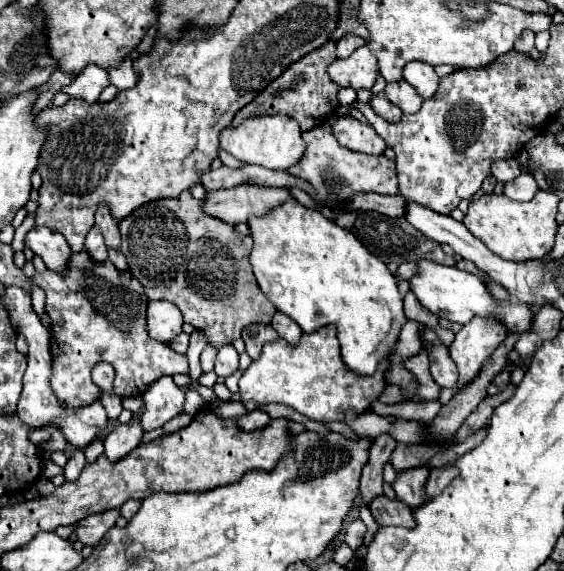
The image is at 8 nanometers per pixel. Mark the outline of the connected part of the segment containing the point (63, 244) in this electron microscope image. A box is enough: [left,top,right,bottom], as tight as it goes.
[25,227,71,269]

